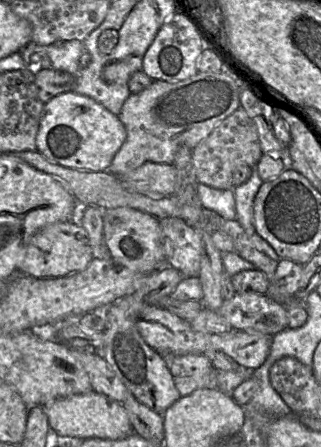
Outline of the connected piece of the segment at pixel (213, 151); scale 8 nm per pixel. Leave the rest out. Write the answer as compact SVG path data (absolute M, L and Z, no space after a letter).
M238 108L193 149L193 165L199 183L216 189L230 189L234 188L232 183L234 171L242 165L256 166L262 155L255 123L244 109Z

